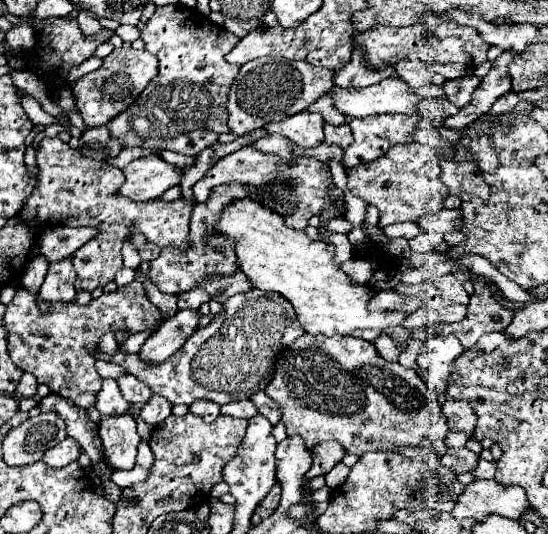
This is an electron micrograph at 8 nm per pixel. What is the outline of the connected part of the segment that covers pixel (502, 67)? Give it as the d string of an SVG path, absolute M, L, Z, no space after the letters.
M505 50L491 66L489 74L481 80L479 88L473 92L473 100L463 106L455 116L449 116L445 120L445 126L447 128L453 128L453 130L463 130L467 124L475 122L481 114L485 114L491 104L507 94L511 90L511 76L509 76L509 64L513 62L513 58L517 56L515 50Z

